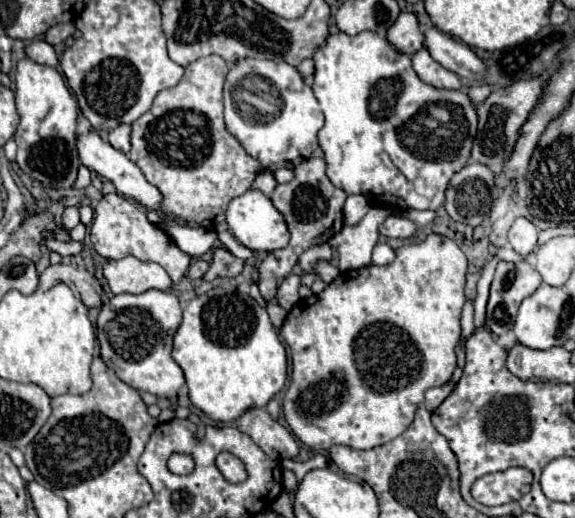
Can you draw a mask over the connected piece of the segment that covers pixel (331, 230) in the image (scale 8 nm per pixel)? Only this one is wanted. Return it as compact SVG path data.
M307 159L305 163L295 167L295 179L289 183L281 183L273 189L271 201L275 205L275 209L285 217L285 223L289 227L291 239L289 245L283 249L275 249L271 251L259 265L258 287L261 295L266 301L276 297L278 288L277 281L272 280L268 283L267 279L275 277L275 279L283 279L291 273L291 269L295 267L295 263L299 261L299 255L313 247L313 245L321 245L327 243L333 235L337 235L343 227L343 203L347 199L347 193L343 189L337 189L325 175L325 159Z

